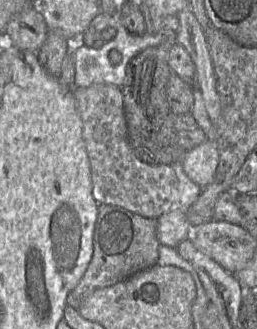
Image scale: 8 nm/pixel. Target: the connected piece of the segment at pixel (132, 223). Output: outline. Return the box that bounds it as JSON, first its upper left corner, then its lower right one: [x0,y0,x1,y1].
[66,204,161,311]

